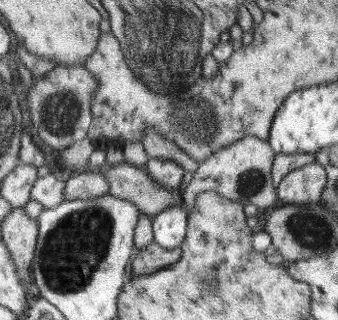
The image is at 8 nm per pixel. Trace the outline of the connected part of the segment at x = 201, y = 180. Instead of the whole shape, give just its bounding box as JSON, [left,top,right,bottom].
[181,135,279,216]

